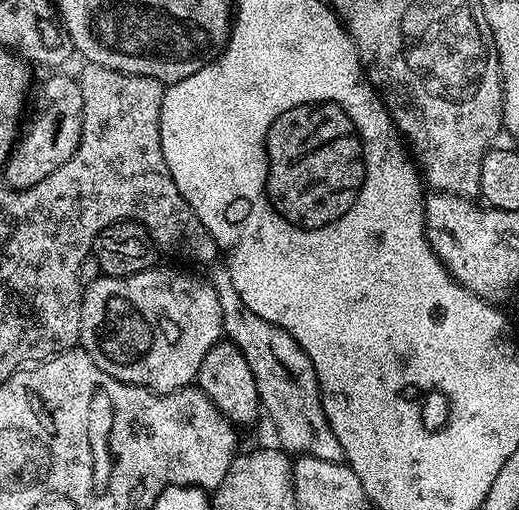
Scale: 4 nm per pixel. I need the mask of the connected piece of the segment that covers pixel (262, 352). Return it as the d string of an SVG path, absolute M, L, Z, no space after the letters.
M217 267L212 269L214 272L213 276L211 275L211 283L215 294L219 294L224 335L232 340L235 346L239 346L243 358L247 358L247 366L251 366L264 415L269 415L269 420L281 439L280 447L289 454L323 458L323 462L344 461L343 446L339 446L339 438L335 438L321 405L321 391L317 385L317 375L311 366L311 358L307 358L305 351L284 328L275 326L259 318L259 314L247 310L243 298L239 298L239 290L235 290L233 275L229 273L228 268Z

